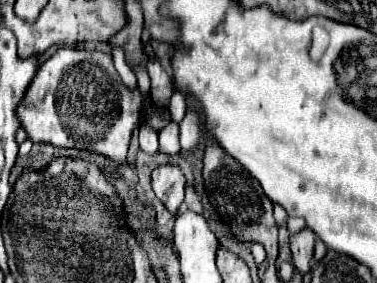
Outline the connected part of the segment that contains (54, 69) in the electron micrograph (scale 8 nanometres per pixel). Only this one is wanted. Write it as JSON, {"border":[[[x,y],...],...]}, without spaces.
{"border":[[[60,48],[36,70],[30,88],[24,92],[24,98],[16,108],[16,116],[32,142],[84,148],[116,162],[124,162],[132,128],[140,122],[140,108],[140,90],[130,92],[122,84],[110,54]]]}

